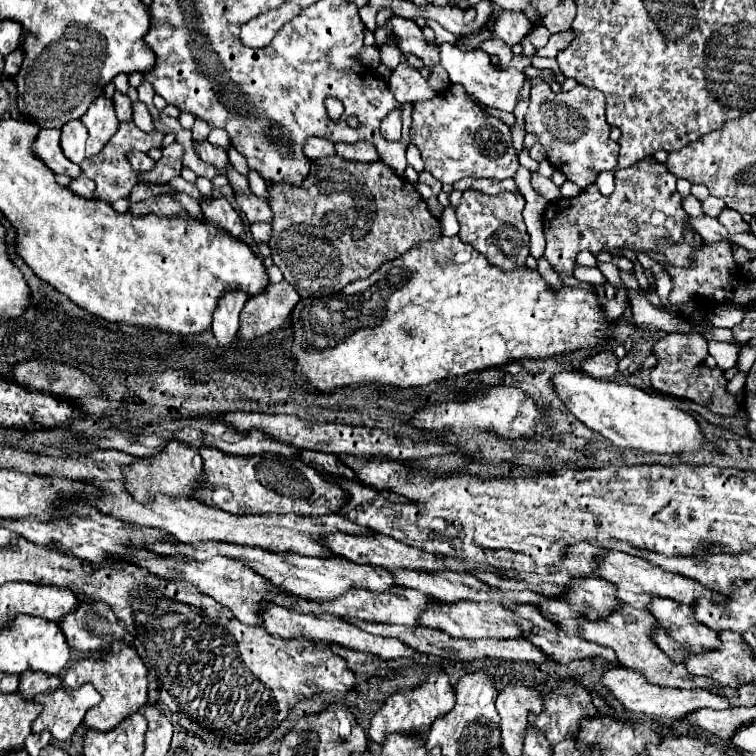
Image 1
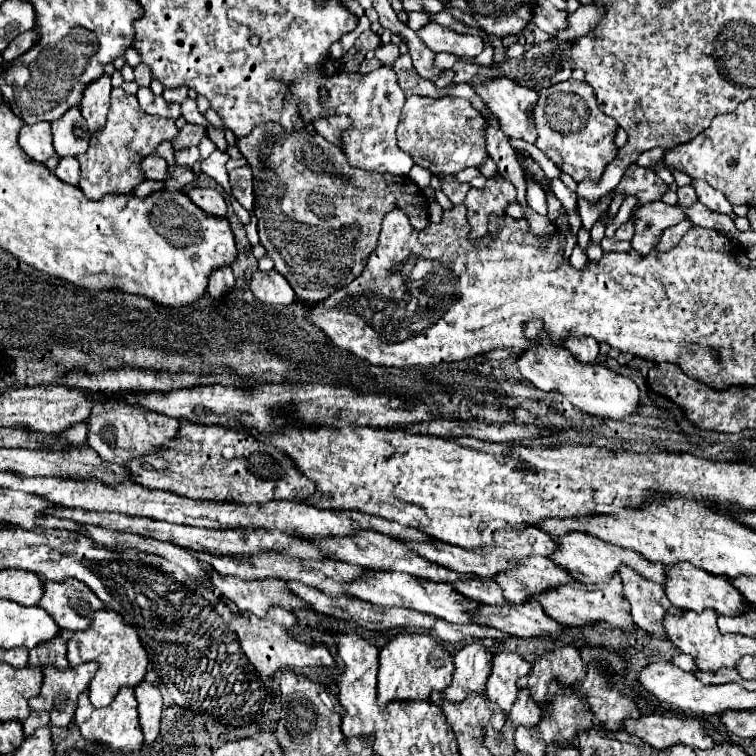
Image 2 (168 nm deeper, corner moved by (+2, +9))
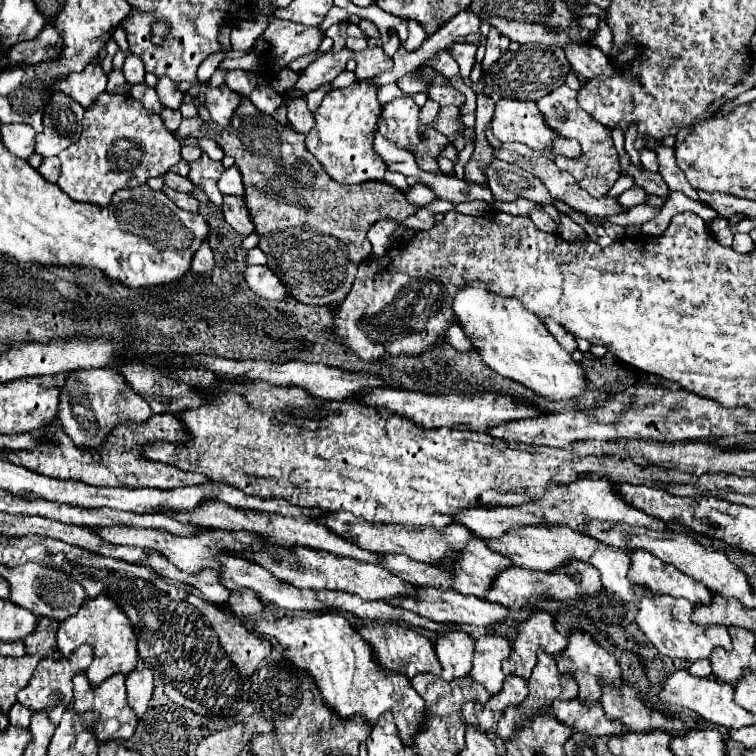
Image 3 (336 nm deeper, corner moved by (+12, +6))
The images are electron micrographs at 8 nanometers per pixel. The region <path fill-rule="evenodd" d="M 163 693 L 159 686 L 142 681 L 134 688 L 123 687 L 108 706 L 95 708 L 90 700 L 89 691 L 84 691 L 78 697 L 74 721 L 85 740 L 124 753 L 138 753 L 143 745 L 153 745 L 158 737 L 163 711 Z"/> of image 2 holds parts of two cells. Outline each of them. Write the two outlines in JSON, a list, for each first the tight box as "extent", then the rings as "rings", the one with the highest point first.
[{"extent":[133,681,164,746],"rings":[[[145,681],[138,683],[133,690],[137,700],[137,712],[145,745],[151,746],[160,731],[164,692],[159,686]]]},{"extent":[74,687,145,753],"rings":[[[123,687],[118,691],[112,703],[102,708],[94,707],[89,697],[89,691],[82,692],[82,695],[78,697],[74,721],[82,737],[91,743],[102,744],[109,749],[117,749],[124,753],[138,753],[145,745],[133,688]]]}]

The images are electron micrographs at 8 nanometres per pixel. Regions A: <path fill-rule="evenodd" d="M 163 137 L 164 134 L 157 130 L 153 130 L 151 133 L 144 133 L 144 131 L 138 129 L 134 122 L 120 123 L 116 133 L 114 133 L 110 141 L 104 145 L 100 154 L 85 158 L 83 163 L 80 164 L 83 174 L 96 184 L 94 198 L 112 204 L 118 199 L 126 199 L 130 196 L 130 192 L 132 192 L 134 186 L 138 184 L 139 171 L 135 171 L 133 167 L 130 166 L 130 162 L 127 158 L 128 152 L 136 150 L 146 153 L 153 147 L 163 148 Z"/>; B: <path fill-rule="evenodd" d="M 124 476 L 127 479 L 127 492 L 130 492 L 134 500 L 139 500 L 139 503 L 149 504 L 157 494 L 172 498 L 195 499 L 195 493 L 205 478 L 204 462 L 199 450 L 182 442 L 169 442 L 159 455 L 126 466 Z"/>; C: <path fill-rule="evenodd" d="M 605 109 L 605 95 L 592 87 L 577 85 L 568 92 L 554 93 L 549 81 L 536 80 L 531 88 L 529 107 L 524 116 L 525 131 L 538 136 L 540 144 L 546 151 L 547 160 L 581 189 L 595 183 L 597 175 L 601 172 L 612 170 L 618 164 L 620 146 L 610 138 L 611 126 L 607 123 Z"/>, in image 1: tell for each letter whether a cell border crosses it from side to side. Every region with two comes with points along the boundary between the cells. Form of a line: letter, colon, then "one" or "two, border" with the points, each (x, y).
A: one
B: one
C: one

